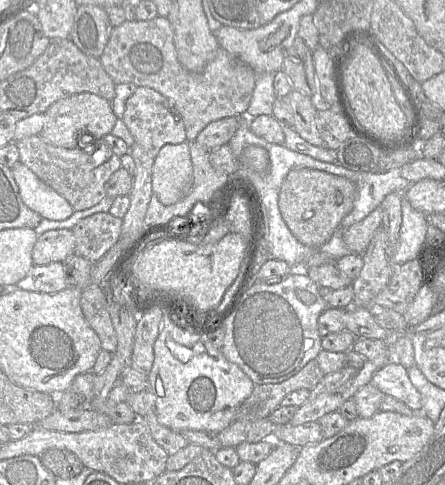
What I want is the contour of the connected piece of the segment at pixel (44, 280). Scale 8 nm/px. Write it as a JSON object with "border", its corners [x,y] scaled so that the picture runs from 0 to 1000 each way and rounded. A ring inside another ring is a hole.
{"border":[[[139,540],[76,546],[36,592],[56,600],[128,604],[153,592],[146,551]]]}

